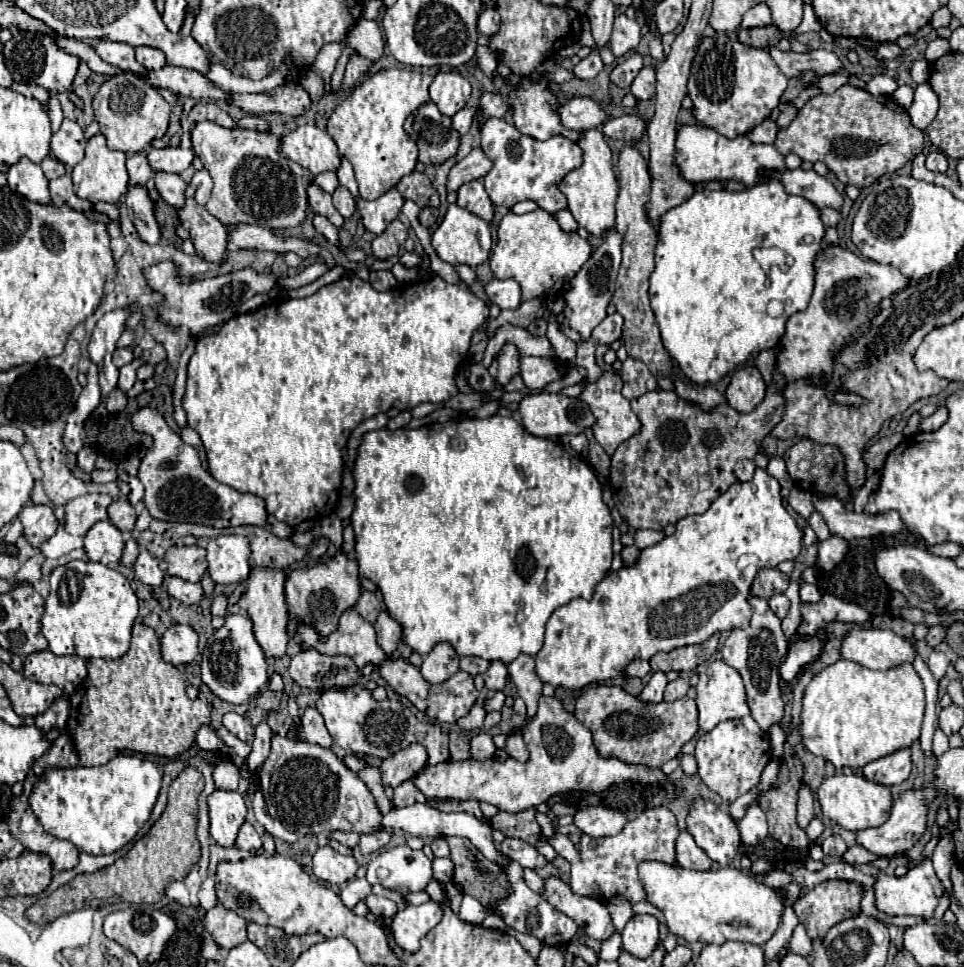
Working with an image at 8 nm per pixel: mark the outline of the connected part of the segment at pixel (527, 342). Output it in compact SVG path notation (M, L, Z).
M503 325L503 327L499 327L493 333L493 337L488 341L482 361L484 367L488 368L491 365L505 341L513 343L523 357L525 355L539 355L539 357L551 357L551 355L555 355L555 351L553 351L553 347L551 347L551 343L549 343L547 337L533 337L523 327Z

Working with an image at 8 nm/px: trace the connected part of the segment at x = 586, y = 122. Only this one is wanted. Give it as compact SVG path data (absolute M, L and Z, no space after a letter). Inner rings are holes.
M575 97L561 105L559 109L561 121L569 129L587 131L587 129L599 129L609 115L603 111L601 103L589 99L589 97Z

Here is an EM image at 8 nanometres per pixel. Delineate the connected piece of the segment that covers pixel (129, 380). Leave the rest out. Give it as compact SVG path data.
M135 359L135 361L131 361L129 365L125 365L121 369L121 377L119 377L119 389L121 391L129 391L135 385L135 371L141 363L143 363L141 359Z

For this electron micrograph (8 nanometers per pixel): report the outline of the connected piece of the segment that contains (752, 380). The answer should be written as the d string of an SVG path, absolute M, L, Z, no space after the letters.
M749 365L735 371L725 391L725 399L733 409L741 413L749 413L765 399L765 391L767 385L763 383L761 373L757 371L757 367Z

